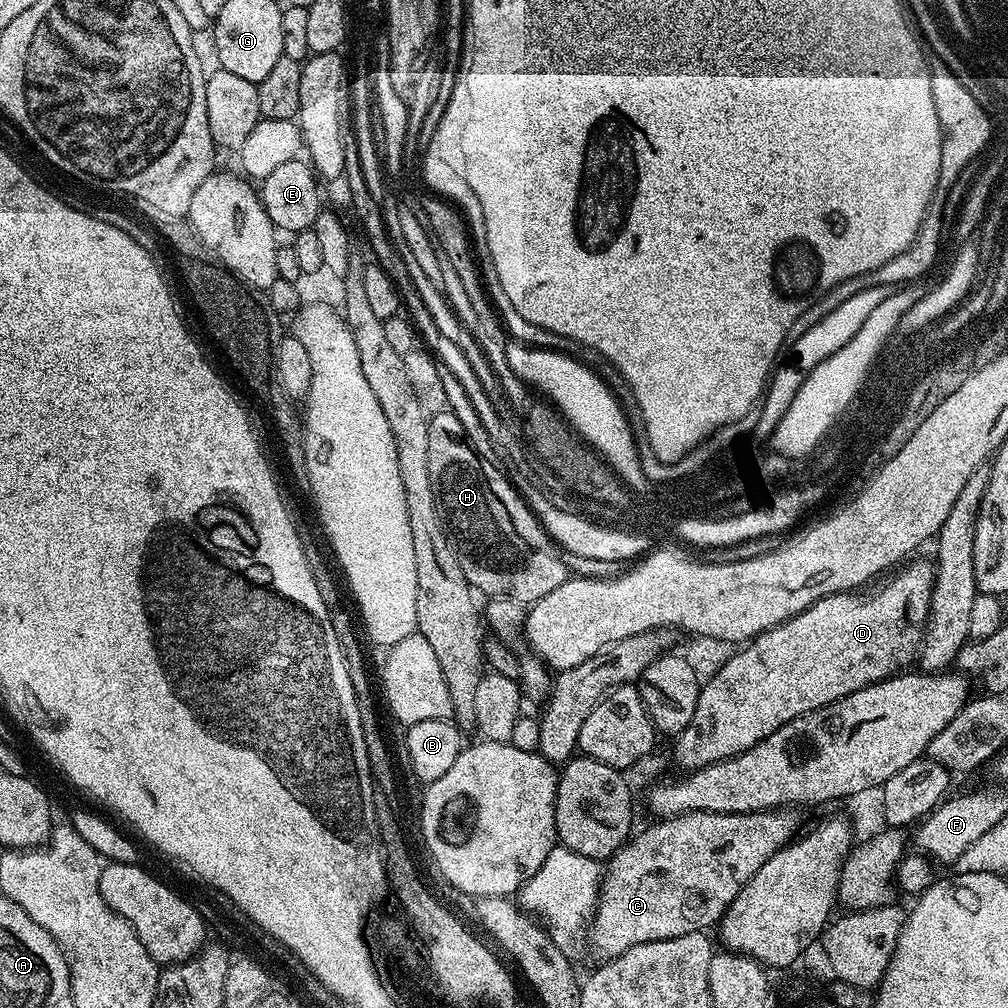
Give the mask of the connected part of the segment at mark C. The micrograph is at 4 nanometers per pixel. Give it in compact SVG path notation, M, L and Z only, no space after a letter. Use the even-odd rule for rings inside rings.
M795 811L683 812L681 816L657 819L655 822L652 822L656 824L650 825L645 832L637 831L629 839L628 843L607 861L606 871L603 873L600 881L600 898L596 901L596 913L592 915L591 925L586 932L587 943L592 943L592 948L600 955L599 959L601 961L606 961L612 959L613 956L626 954L626 950L630 950L642 942L669 940L670 938L678 938L682 934L704 932L708 930L711 924L713 927L719 921L720 917L724 915L724 912L730 906L730 902L734 902L734 898L740 893L742 886L746 886L746 882L750 882L750 878L754 878L754 874L758 874L758 870L762 870L764 863L770 858L774 858L774 854L778 854L778 850L782 850L787 844L792 843L798 832L798 829L796 829L796 816L792 812Z

